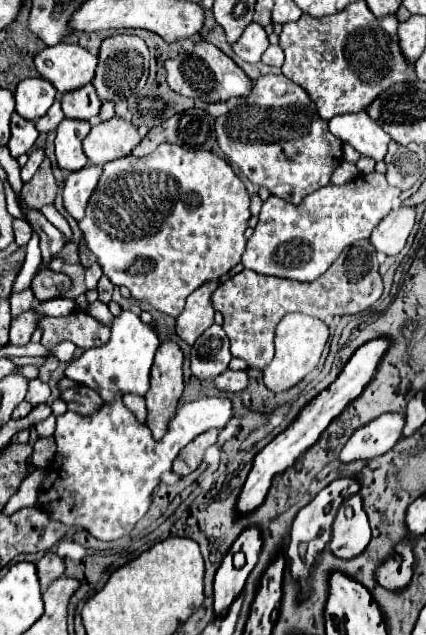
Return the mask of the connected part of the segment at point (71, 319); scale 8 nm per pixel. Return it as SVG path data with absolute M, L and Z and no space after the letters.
M73 311L67 317L43 317L37 325L43 331L41 345L53 349L57 343L71 341L79 349L105 345L111 335L111 325L99 323L87 311Z

